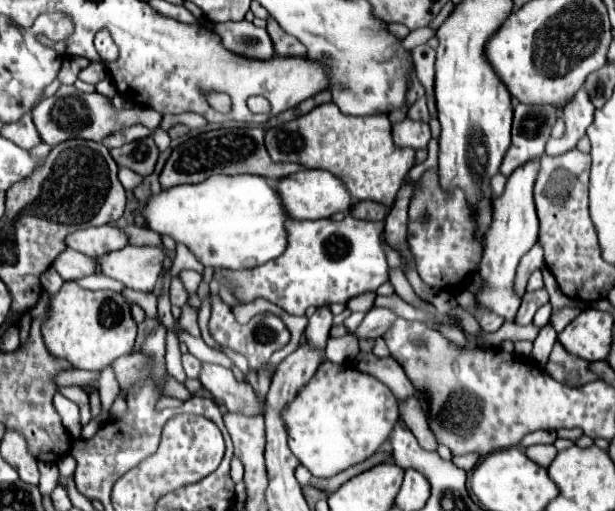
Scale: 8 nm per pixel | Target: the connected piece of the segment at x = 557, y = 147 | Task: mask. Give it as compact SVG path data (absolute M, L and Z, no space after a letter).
M579 90L575 98L563 108L563 120L565 120L565 134L561 138L553 138L547 142L547 154L559 156L567 150L573 150L577 142L585 136L587 126L593 122L593 104L585 90Z

